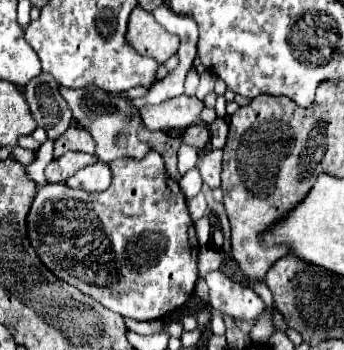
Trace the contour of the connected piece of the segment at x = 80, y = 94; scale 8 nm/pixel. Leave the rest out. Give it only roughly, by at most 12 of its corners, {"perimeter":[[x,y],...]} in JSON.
{"perimeter":[[98,86],[64,88],[74,122],[110,162],[142,158],[140,110]]}

